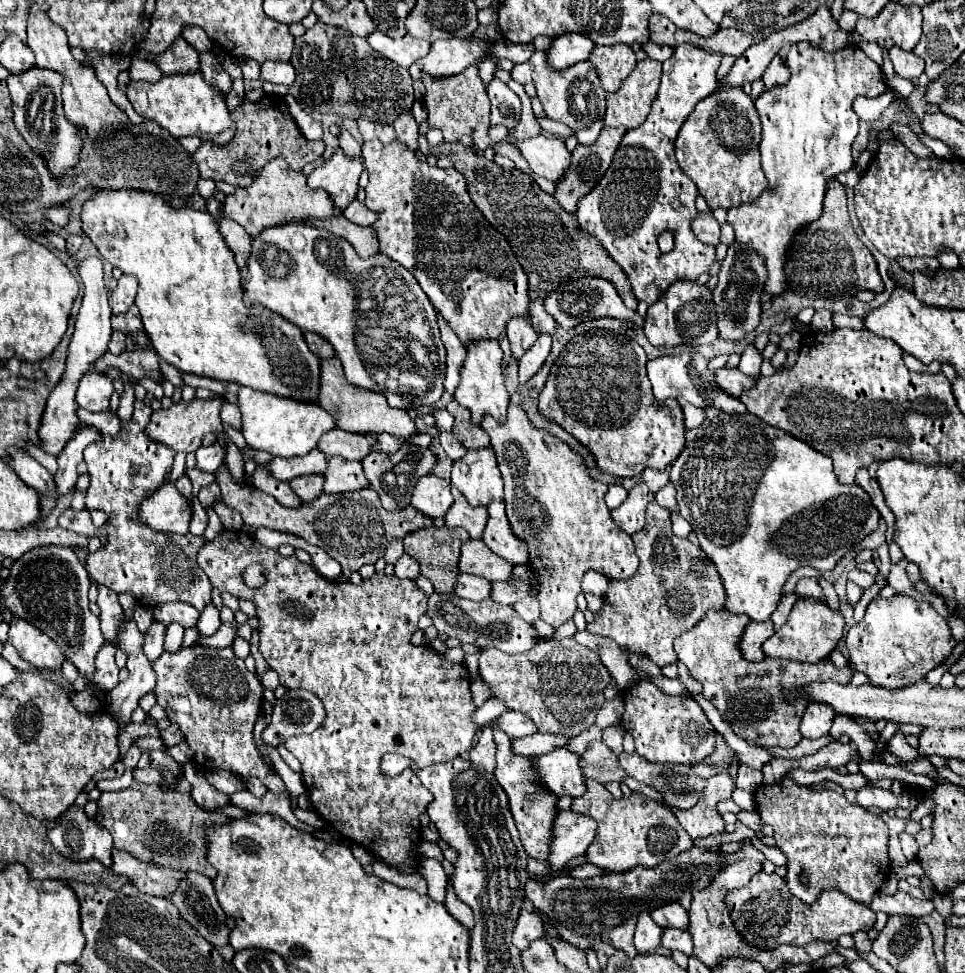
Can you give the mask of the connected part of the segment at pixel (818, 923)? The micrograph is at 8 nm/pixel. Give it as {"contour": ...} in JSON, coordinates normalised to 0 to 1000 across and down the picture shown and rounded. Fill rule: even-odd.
{"contour":[[[793,896],[782,898],[768,915],[758,915],[751,923],[751,929],[768,964],[789,976],[803,976],[809,970],[834,972],[845,966],[867,968],[867,964],[874,960],[886,960],[890,956],[901,958],[907,950],[907,937],[901,931],[882,925],[865,913],[855,915],[842,927],[842,931],[834,931],[816,915],[813,902]]]}

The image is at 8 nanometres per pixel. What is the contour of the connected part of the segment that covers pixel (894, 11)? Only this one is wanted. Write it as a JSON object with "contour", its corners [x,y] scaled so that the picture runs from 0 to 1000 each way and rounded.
{"contour":[[[921,2],[907,18],[890,18],[886,31],[898,43],[921,39],[934,51],[944,53],[954,39],[954,8]]]}

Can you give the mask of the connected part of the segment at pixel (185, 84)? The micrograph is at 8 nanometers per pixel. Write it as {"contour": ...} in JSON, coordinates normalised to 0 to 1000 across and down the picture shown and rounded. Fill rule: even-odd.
{"contour":[[[206,74],[169,78],[165,84],[134,84],[130,97],[144,119],[163,125],[181,142],[204,140],[210,146],[231,150],[244,140],[244,127],[237,119],[233,101],[229,101],[229,97],[217,88]]]}

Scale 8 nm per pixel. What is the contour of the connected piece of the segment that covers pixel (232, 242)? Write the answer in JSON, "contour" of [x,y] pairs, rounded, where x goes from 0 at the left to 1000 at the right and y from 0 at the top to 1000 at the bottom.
{"contour":[[[233,226],[233,230],[227,230],[227,232],[229,232],[233,251],[237,253],[237,257],[241,257],[246,273],[252,277],[254,265],[260,259],[260,243],[250,232],[246,232],[246,228],[241,228],[241,226]]]}

